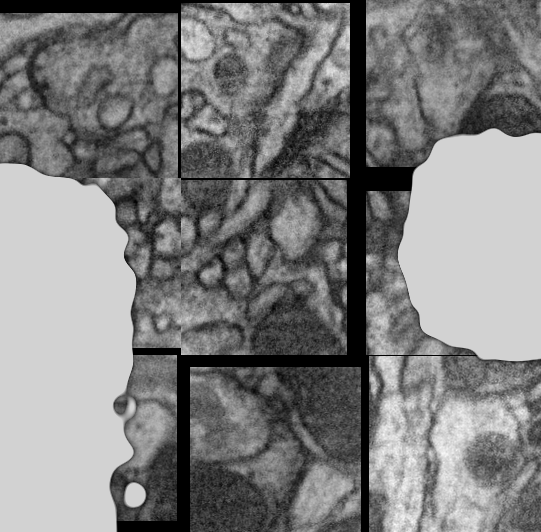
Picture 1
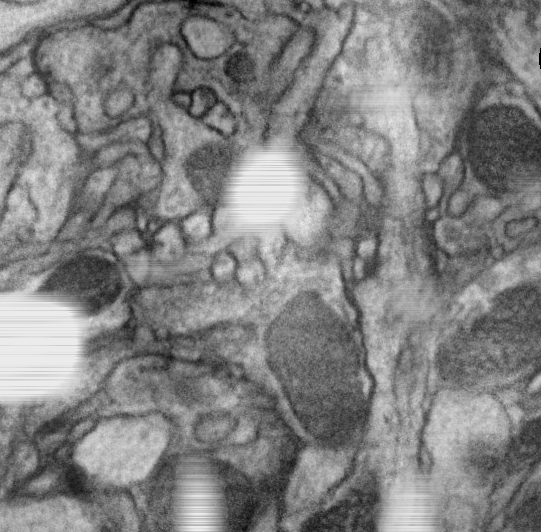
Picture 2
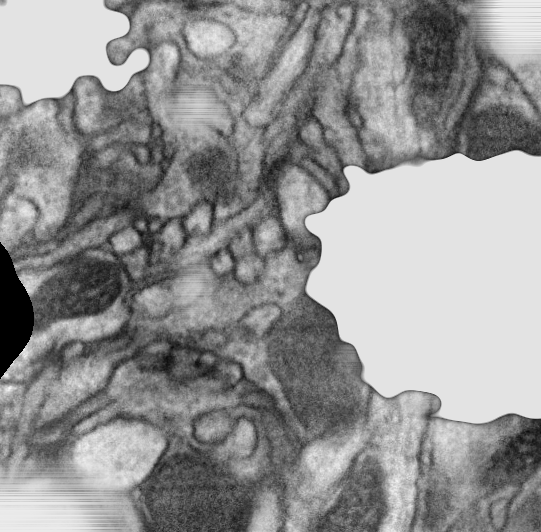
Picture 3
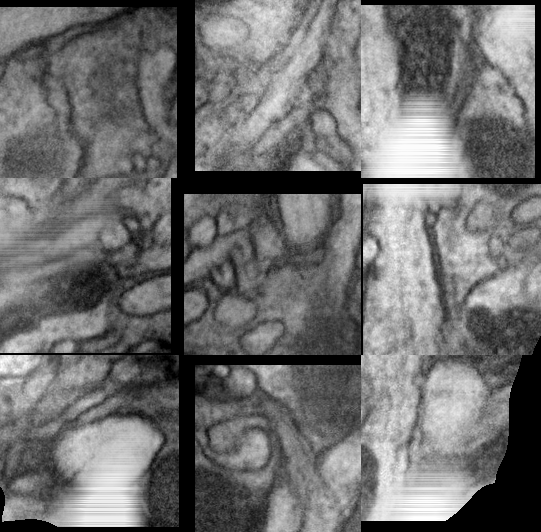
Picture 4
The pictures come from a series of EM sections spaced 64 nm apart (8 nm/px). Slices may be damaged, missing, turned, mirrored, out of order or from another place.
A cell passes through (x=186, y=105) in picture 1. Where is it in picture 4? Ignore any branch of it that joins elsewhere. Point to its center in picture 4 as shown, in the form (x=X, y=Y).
(x=223, y=85)

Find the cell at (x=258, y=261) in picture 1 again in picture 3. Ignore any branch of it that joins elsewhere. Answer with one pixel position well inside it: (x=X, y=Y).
(x=269, y=236)

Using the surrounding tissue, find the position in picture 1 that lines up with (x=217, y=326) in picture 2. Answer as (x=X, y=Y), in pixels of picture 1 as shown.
(x=203, y=328)

